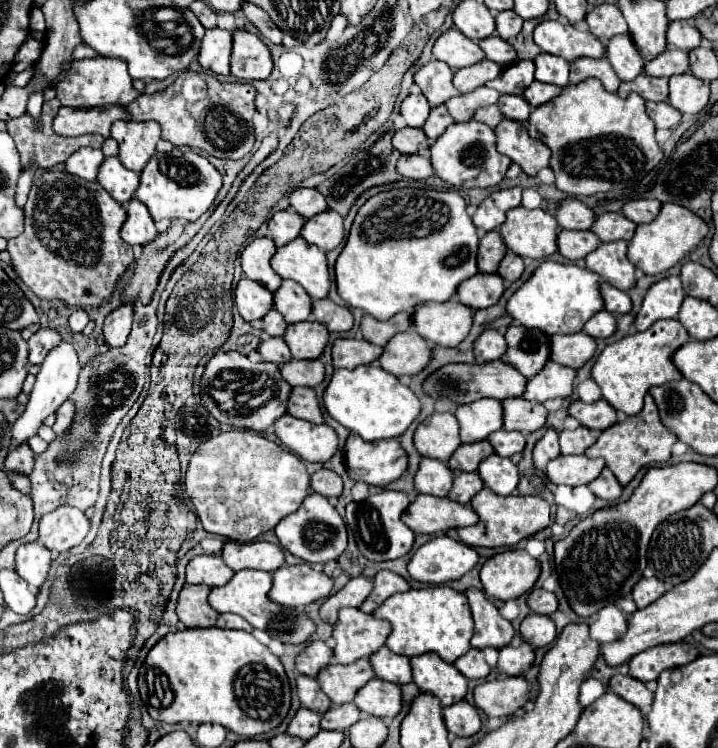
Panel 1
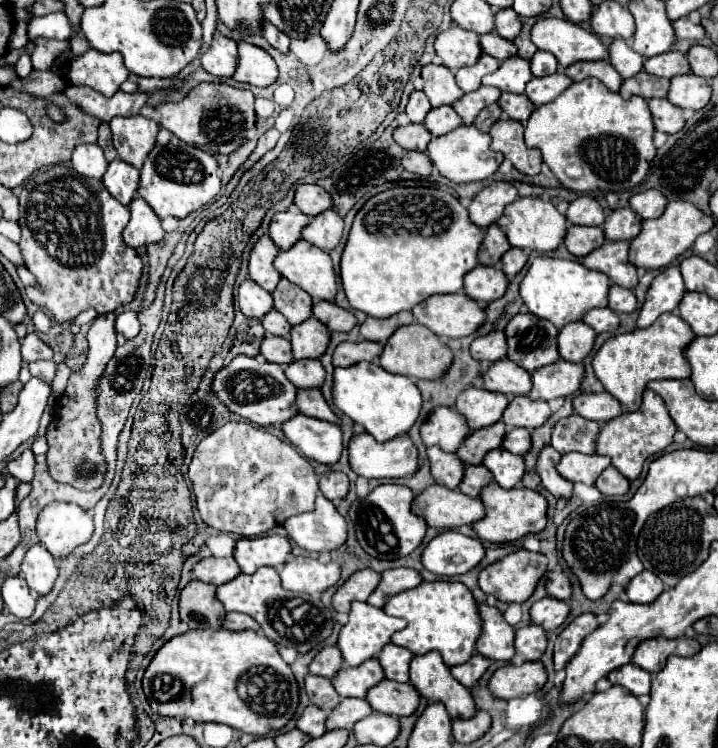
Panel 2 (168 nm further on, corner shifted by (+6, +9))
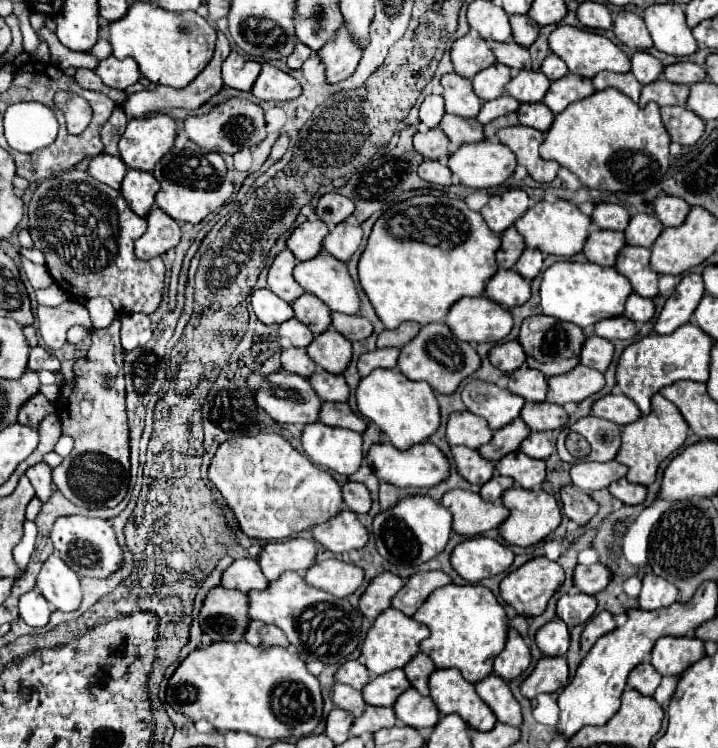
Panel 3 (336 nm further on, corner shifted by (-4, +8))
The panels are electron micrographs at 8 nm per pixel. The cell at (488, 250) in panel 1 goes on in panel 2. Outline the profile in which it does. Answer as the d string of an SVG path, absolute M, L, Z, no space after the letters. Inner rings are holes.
M490 224L486 228L486 236L484 236L480 250L478 250L478 262L484 266L494 266L500 262L502 254L508 248L510 248L510 242L506 240L506 234L496 224Z

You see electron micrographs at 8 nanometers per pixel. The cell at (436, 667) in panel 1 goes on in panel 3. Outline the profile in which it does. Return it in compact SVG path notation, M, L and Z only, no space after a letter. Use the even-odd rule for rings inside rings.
M458 669L434 671L430 677L430 697L440 713L456 713L476 731L490 731L496 725L492 709L478 697L474 685L470 685Z

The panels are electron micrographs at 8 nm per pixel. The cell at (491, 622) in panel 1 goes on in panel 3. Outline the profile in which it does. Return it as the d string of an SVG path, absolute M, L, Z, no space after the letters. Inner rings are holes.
M510 629L506 649L494 659L494 673L508 683L520 677L530 667L530 661L530 649L526 647L524 639L514 629Z

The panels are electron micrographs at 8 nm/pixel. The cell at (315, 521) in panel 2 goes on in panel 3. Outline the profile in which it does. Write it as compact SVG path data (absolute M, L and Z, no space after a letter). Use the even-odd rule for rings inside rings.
M344 509L334 519L316 525L312 529L314 539L332 553L346 553L350 549L362 549L368 543L368 531L358 521L358 515Z

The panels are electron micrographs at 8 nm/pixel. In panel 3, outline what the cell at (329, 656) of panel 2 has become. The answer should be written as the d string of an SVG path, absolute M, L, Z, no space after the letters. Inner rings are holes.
M346 661L340 667L340 671L336 673L336 681L344 683L344 685L350 685L350 687L354 687L354 689L360 691L364 685L368 685L370 671L360 661Z

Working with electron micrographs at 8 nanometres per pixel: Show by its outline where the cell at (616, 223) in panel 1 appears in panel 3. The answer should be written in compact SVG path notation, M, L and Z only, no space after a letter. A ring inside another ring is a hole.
M636 213L630 219L630 225L626 229L626 243L638 245L638 247L652 247L658 235L662 233L664 225L658 221L656 215Z

